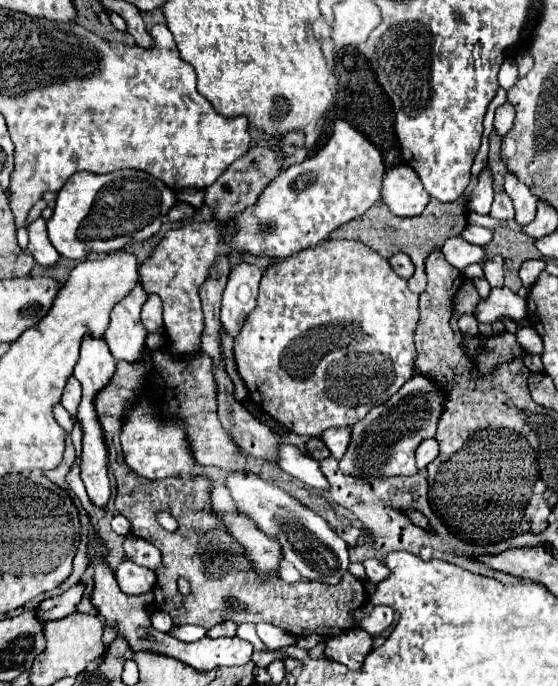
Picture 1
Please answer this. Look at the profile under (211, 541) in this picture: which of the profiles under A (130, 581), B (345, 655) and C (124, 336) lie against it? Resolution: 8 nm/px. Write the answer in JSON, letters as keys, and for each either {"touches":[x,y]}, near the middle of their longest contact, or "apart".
{"A":{"touches":[156,580]},"B":{"touches":[339,633]},"C":{"touches":[136,362]}}

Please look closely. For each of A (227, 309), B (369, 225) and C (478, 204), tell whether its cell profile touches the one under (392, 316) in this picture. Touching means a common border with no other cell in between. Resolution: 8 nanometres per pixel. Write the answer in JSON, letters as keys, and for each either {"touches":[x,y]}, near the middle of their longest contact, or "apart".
{"A":{"touches":[254,306]},"B":{"touches":[362,243]},"C":"apart"}

